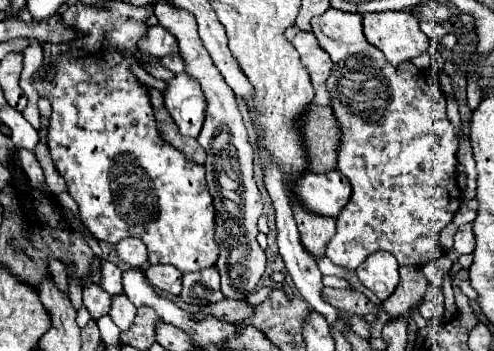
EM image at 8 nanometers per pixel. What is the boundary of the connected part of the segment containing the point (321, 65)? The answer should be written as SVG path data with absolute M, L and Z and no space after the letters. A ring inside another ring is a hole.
M291 26L285 30L285 38L295 46L295 50L301 54L301 64L307 68L311 84L315 88L313 104L317 106L329 106L331 96L325 88L325 80L331 74L331 58L329 54L319 46L315 36L311 32L303 32L297 26Z

